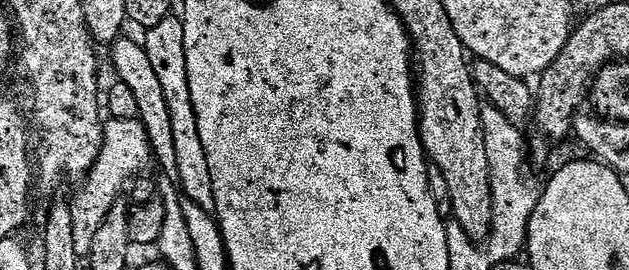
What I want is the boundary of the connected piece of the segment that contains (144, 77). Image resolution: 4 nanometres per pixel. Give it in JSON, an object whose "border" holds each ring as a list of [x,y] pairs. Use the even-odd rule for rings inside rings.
{"border":[[[119,38],[110,45],[111,64],[115,67],[118,83],[129,86],[129,91],[137,102],[137,117],[145,131],[147,131],[147,141],[151,144],[151,151],[154,159],[159,160],[159,168],[163,171],[163,176],[171,182],[178,181],[179,175],[175,169],[177,153],[173,142],[173,122],[169,119],[169,102],[165,102],[165,90],[161,90],[161,82],[157,79],[157,73],[149,62],[149,54],[144,50],[142,43],[138,39],[125,40]]]}

